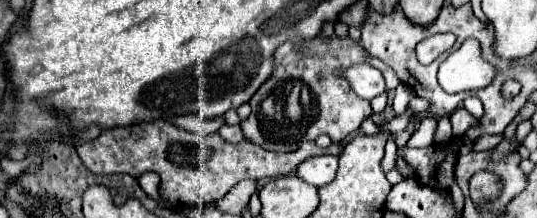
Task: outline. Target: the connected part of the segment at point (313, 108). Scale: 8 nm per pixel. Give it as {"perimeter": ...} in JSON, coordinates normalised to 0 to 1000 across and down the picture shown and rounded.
{"perimeter":[[[600,161],[574,188],[559,234],[540,197],[529,197],[514,234],[514,326],[466,454],[469,518],[451,555],[451,601],[462,647],[495,693],[551,693],[566,647],[588,647],[596,619],[615,619],[618,647],[637,647],[652,610],[663,610],[670,564],[693,528],[689,472],[667,454],[652,417],[652,381],[629,335],[655,298],[682,289],[685,234],[652,188],[652,170],[622,170],[611,206],[600,206]]]}

